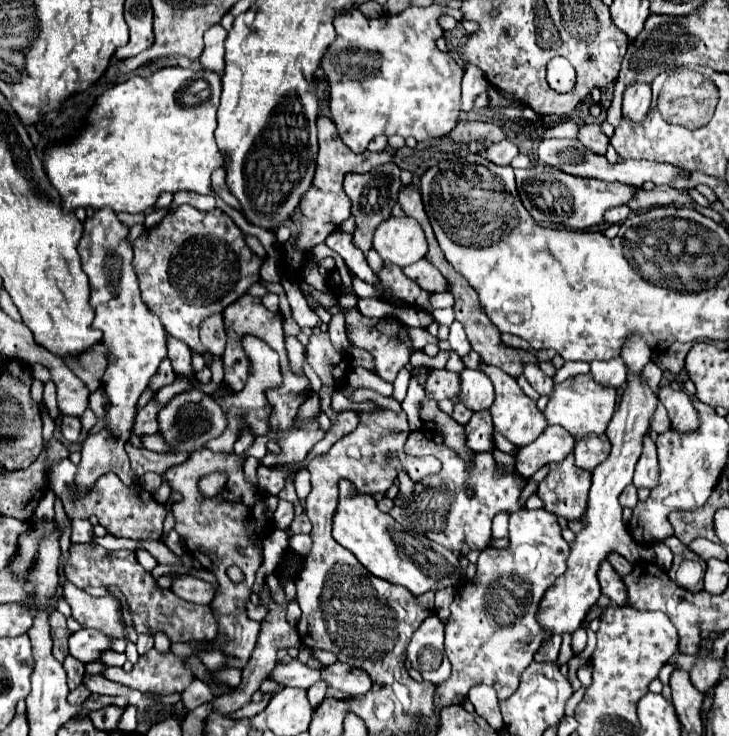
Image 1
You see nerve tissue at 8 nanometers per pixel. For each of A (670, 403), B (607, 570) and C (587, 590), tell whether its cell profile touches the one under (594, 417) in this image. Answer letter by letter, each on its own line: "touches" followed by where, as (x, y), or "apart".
A: apart
B: apart
C: touches (611, 419)

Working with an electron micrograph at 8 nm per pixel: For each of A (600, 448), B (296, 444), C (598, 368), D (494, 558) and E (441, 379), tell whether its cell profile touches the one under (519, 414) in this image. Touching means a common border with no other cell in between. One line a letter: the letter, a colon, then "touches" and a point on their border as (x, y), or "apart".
A: apart
B: apart
C: apart
D: apart
E: apart

